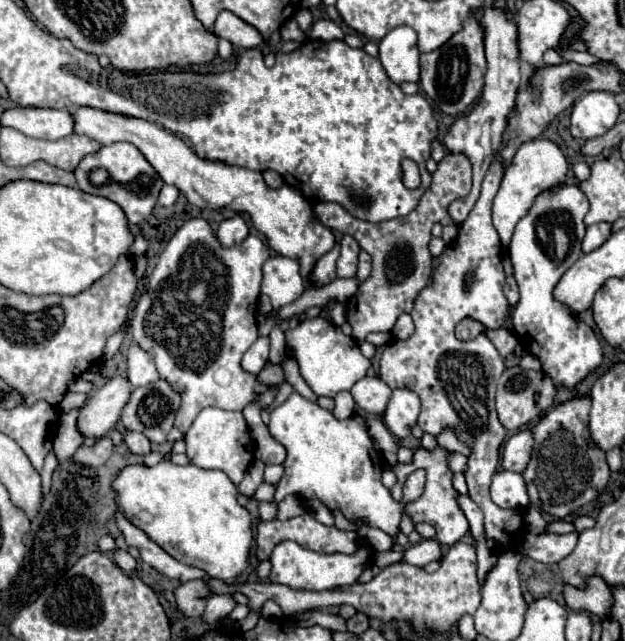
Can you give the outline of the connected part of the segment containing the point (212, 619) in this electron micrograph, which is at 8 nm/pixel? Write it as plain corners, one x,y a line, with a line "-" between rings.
213,595
213,597
209,599
209,603
207,603
205,613
203,613
203,623
215,625
219,619
223,619
225,615
229,615
235,605
237,605
237,603
235,603
233,597
229,597
229,595

